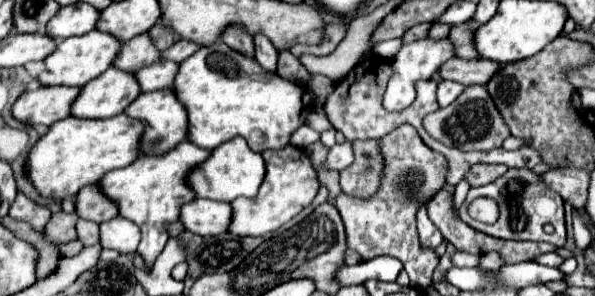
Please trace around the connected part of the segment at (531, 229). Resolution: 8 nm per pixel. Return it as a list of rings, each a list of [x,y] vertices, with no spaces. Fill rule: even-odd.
[[[510,168],[504,176],[500,176],[498,180],[494,180],[492,184],[486,184],[482,188],[470,188],[466,202],[460,206],[458,210],[458,218],[462,222],[466,222],[468,226],[472,226],[474,230],[480,230],[488,236],[494,238],[504,238],[504,240],[534,240],[534,242],[550,242],[554,246],[564,246],[566,244],[566,224],[564,224],[564,200],[550,190],[544,180],[532,172],[530,168]],[[480,196],[488,196],[494,198],[500,206],[500,220],[498,224],[482,224],[476,222],[468,216],[466,208],[474,198]],[[544,224],[552,224],[554,226],[554,234],[546,234],[544,232]]]

